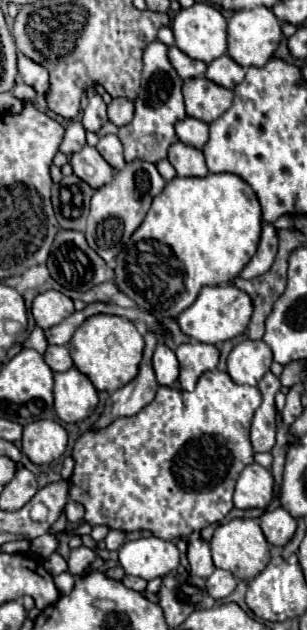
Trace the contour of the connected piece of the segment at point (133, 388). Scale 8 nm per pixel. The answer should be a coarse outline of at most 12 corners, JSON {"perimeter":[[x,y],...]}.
{"perimeter":[[145,332],[139,374],[115,390],[93,428],[135,416],[157,394],[151,356],[159,336]]}

